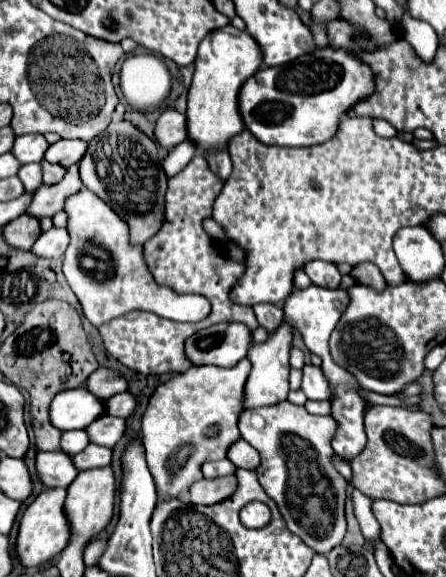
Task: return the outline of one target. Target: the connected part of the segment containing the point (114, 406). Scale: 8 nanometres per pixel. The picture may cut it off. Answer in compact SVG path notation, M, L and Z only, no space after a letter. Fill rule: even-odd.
M121 392L121 394L115 394L113 398L105 400L105 412L109 416L127 418L129 414L133 414L133 410L135 410L135 398L129 392Z

